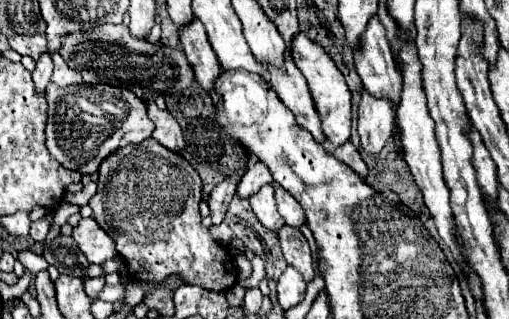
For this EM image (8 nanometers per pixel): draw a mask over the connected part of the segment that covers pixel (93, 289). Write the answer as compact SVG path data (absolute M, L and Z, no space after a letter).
M98 276L98 278L86 278L86 280L84 280L84 290L86 290L86 294L90 296L90 300L96 300L96 298L100 296L100 292L102 292L104 286L106 286L104 276Z

